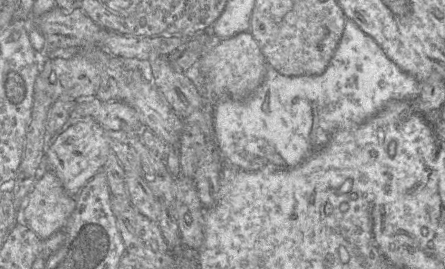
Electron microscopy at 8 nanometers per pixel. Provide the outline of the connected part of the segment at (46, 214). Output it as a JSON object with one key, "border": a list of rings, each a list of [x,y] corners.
{"border":[[[50,170],[39,178],[30,192],[24,222],[42,239],[63,230],[75,209],[75,197],[64,190]]]}

